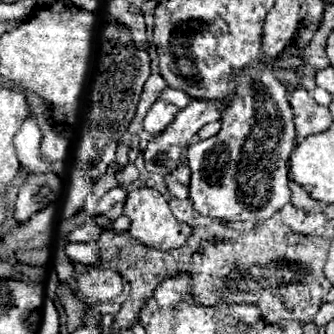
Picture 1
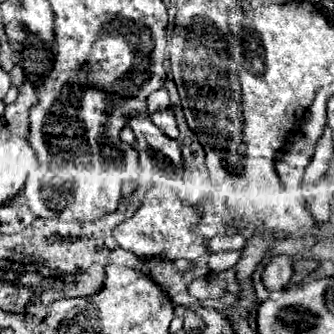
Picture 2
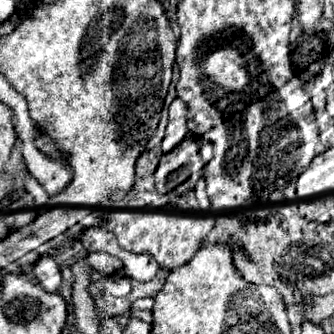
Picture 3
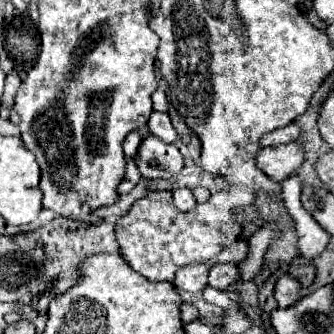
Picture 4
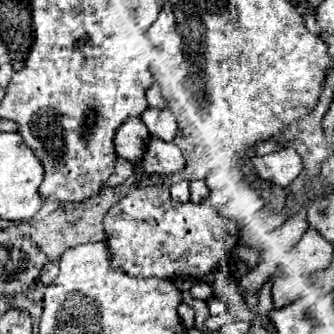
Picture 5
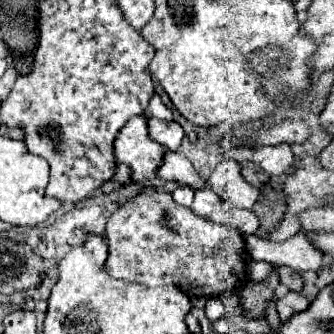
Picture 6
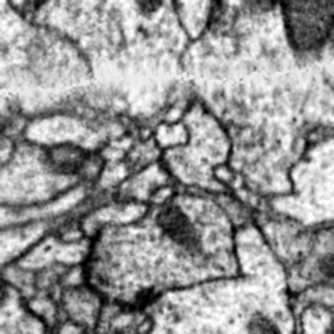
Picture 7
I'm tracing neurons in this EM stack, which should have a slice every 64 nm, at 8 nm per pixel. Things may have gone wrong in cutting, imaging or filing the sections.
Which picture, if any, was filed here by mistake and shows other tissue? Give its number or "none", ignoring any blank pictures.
none

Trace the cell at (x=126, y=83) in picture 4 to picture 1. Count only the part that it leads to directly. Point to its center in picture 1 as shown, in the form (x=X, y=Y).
(x=210, y=35)

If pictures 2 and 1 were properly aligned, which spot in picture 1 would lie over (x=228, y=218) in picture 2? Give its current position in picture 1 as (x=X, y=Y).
(x=80, y=217)

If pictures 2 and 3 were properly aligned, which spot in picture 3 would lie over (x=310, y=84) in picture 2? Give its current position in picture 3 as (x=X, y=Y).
(x=30, y=90)

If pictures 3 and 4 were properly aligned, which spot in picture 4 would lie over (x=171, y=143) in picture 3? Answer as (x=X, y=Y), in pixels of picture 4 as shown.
(x=162, y=132)

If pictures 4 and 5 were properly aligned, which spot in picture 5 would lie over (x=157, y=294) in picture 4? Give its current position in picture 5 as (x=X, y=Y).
(x=152, y=288)

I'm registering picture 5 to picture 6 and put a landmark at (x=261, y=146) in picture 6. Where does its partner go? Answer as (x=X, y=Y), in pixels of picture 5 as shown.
(x=266, y=152)

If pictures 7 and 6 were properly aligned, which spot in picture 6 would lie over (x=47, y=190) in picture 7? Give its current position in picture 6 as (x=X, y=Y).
(x=291, y=191)

